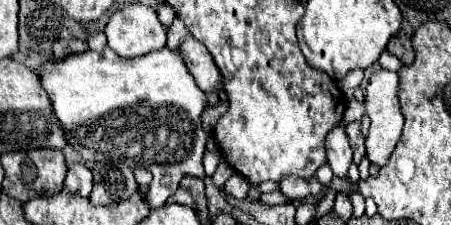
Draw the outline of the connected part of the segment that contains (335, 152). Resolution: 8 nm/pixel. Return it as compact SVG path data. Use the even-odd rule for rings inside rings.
M344 124L336 126L326 140L328 164L338 178L348 178L348 166L352 162L352 148L348 144L348 136L344 132Z

